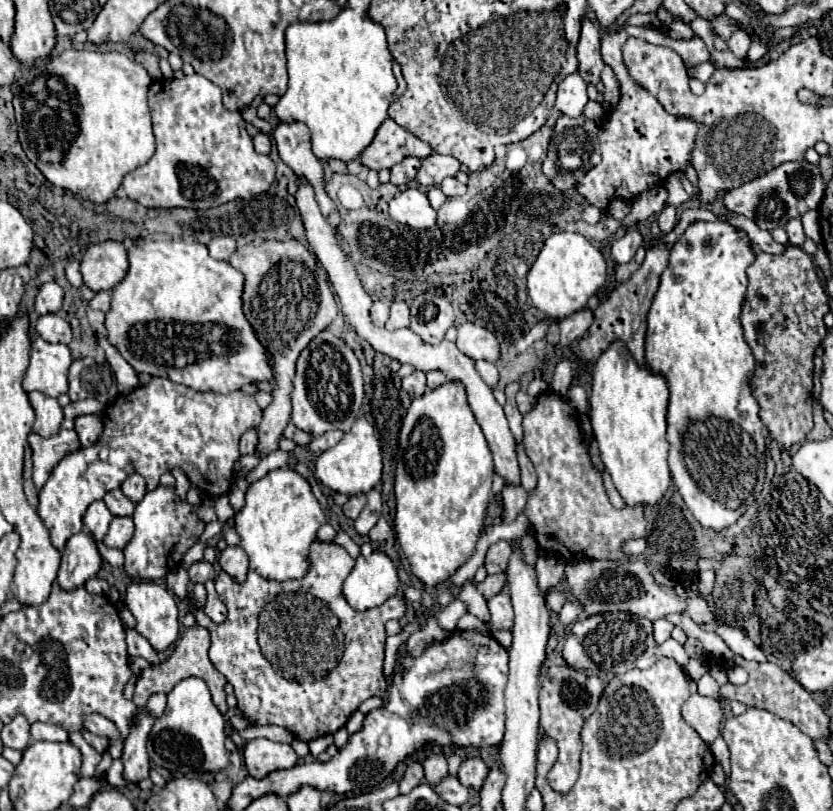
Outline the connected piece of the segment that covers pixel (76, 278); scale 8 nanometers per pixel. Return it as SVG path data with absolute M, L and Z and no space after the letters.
M76 260L70 261L66 268L66 278L74 287L83 285L82 275L79 271L79 263Z

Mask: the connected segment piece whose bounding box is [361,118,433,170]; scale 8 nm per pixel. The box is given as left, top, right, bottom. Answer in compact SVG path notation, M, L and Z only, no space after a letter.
M387 118L381 128L377 130L375 140L371 146L365 148L361 154L361 162L367 168L373 170L383 170L399 164L407 156L417 156L417 158L427 158L433 154L433 148L401 128L395 120Z

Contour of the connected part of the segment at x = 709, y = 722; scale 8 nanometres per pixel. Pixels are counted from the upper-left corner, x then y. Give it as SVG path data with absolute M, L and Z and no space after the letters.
M689 678L690 696L683 706L683 718L699 732L699 736L711 744L721 734L723 708L721 702L698 694L697 683Z

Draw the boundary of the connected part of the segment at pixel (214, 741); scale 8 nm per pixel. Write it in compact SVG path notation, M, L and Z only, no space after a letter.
M191 676L167 694L167 708L151 728L147 752L149 758L161 768L181 776L197 776L203 772L223 770L229 764L225 738L225 718L213 706L207 684L201 678Z

